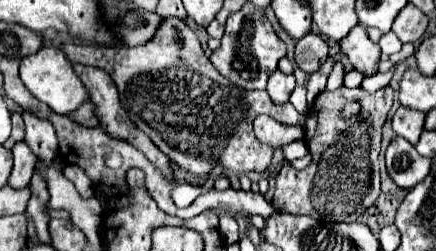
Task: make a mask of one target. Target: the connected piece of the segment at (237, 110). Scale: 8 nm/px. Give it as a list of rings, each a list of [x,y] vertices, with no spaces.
[[[165,18],[161,22],[161,28],[157,30],[155,38],[149,40],[143,46],[137,48],[101,48],[101,46],[89,46],[89,44],[65,44],[63,52],[71,64],[85,64],[105,70],[111,80],[119,88],[119,98],[129,114],[131,122],[143,130],[155,146],[169,156],[177,166],[191,172],[199,178],[209,178],[211,170],[219,164],[223,158],[223,170],[233,170],[237,174],[247,172],[265,172],[271,164],[275,148],[269,144],[263,144],[253,134],[253,120],[261,114],[275,118],[281,124],[295,124],[299,122],[299,112],[293,108],[293,104],[275,104],[267,90],[257,92],[243,92],[243,88],[235,88],[227,78],[223,78],[215,66],[205,56],[199,38],[193,30],[187,28],[187,24],[179,18]]]

